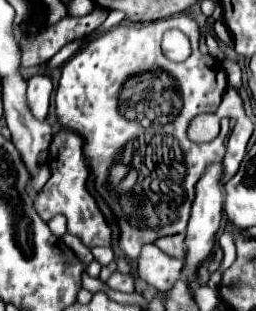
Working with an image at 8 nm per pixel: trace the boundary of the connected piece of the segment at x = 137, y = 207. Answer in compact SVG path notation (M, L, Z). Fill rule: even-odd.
M169 16L145 24L119 24L109 32L91 38L61 70L61 80L55 92L55 110L63 126L73 128L85 140L85 158L95 176L95 188L111 206L119 228L119 248L127 258L137 258L145 244L161 236L181 234L187 228L191 202L195 198L195 184L205 174L207 166L221 162L225 156L225 138L229 120L221 120L221 132L211 142L191 142L187 128L199 114L213 114L227 88L227 74L213 56L199 52L199 26L189 16ZM169 28L185 32L191 40L191 56L185 62L171 62L161 52L161 38ZM127 150L133 150L129 156ZM121 168L123 178L111 178L111 170Z

